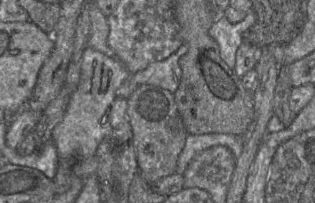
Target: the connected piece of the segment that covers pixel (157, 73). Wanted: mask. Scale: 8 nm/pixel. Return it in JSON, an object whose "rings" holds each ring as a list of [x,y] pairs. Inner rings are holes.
{"rings":[[[183,43],[174,53],[162,61],[150,63],[145,69],[131,75],[139,85],[153,85],[174,93],[181,79],[182,71],[179,58],[187,52],[187,45]]]}

